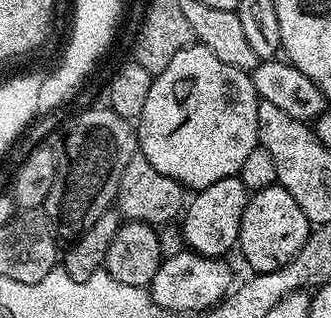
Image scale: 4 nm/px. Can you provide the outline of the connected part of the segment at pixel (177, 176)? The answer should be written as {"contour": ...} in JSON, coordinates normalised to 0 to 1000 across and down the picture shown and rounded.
{"contour":[[[580,142],[547,154],[498,217],[456,252],[438,343],[414,377],[414,462],[444,497],[450,519],[498,557],[523,557],[556,594],[613,601],[644,569],[668,569],[695,550],[719,550],[728,516],[764,469],[782,459],[776,343],[789,314],[749,226],[704,217],[680,192],[656,192],[631,154]]]}

